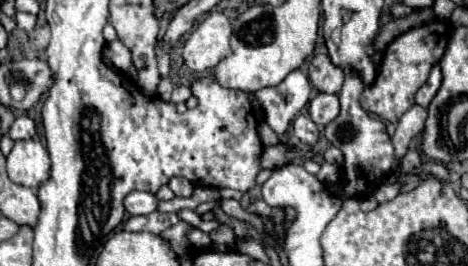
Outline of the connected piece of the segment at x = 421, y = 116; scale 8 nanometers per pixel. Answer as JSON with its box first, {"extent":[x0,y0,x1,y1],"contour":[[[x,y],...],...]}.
{"extent":[393,104,427,158],"contour":[[[417,104],[401,116],[395,136],[393,136],[393,146],[395,146],[397,158],[401,158],[407,152],[411,140],[425,130],[425,118],[427,118],[427,110]]]}

